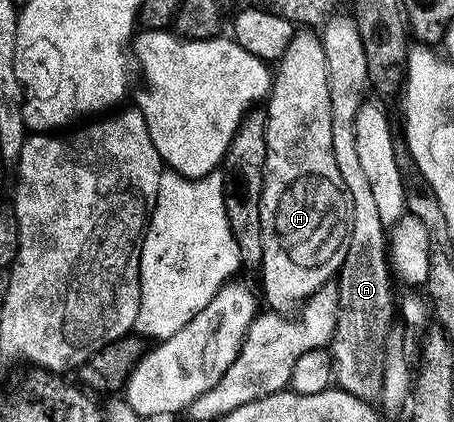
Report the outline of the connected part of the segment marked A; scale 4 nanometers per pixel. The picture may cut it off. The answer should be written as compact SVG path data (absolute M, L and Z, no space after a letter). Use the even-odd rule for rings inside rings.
M332 16L322 26L321 40L325 47L325 63L329 67L329 99L333 107L333 155L337 158L337 168L341 170L341 179L345 179L345 187L349 187L349 195L353 195L353 227L349 239L349 251L337 274L339 290L339 318L335 328L335 336L329 346L333 358L333 377L338 388L351 393L368 403L375 403L383 396L383 370L388 360L387 332L391 329L391 316L396 316L397 305L391 302L392 272L389 270L389 233L381 223L381 215L373 200L373 190L364 174L359 156L357 156L357 111L365 103L363 97L369 90L367 79L367 56L361 43L361 35L355 26L354 16Z

